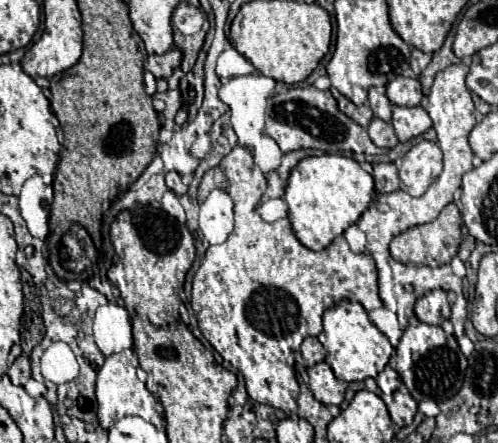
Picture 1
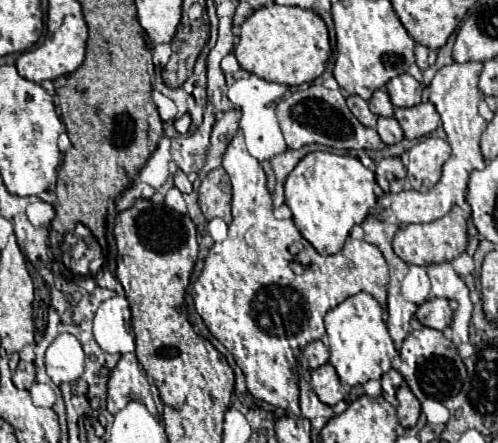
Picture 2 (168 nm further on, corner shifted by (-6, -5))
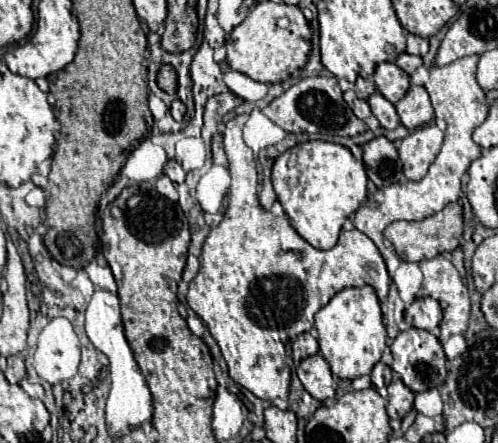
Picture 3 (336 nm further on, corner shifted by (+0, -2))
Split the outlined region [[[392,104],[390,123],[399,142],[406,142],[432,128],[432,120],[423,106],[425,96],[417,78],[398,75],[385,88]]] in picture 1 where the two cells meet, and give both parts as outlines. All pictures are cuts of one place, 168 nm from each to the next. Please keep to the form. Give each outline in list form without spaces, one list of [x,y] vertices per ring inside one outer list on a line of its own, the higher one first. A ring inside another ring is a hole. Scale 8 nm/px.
[[[404,75],[393,78],[393,81],[386,85],[385,94],[392,106],[416,107],[423,105],[425,99],[418,77],[412,79]]]
[[[423,105],[416,107],[392,106],[390,123],[399,142],[406,142],[432,128],[432,120]]]

